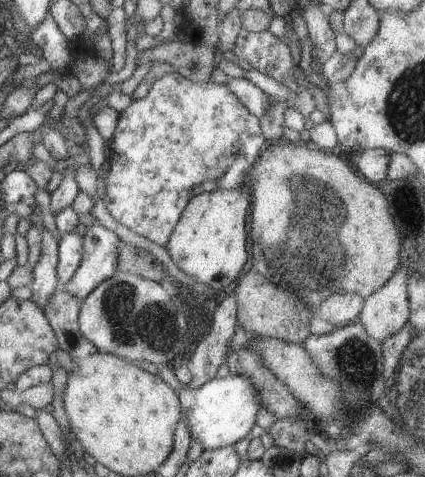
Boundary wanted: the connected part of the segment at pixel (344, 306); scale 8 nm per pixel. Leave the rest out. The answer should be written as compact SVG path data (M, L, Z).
M331 293L316 309L315 315L338 327L358 321L364 302L365 298L359 293Z

